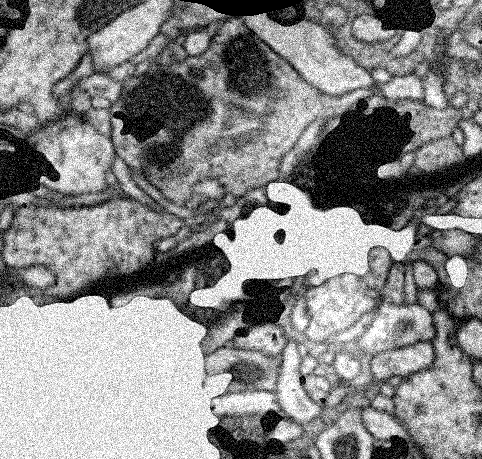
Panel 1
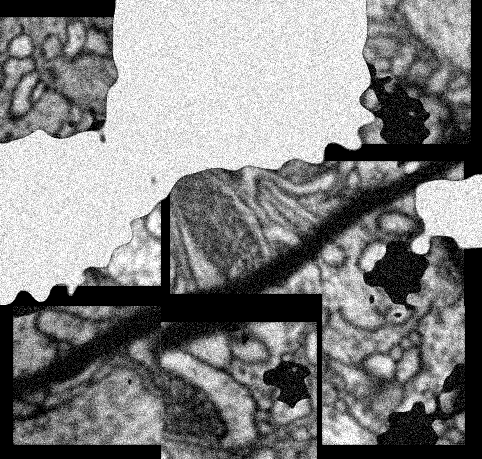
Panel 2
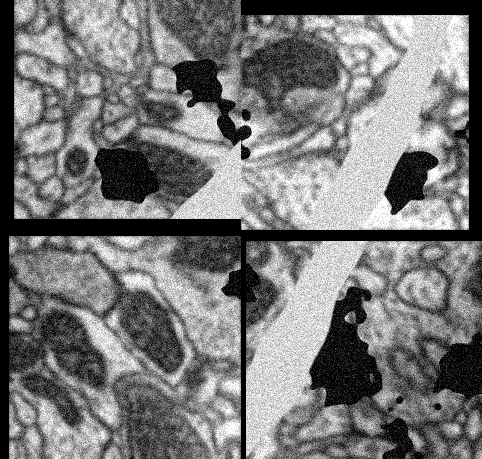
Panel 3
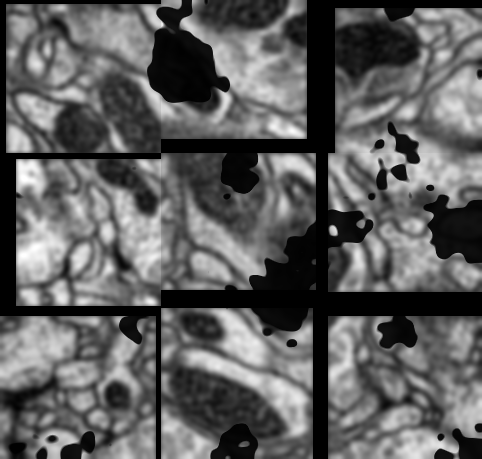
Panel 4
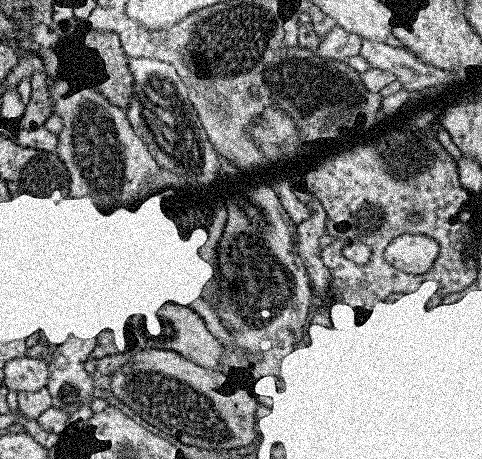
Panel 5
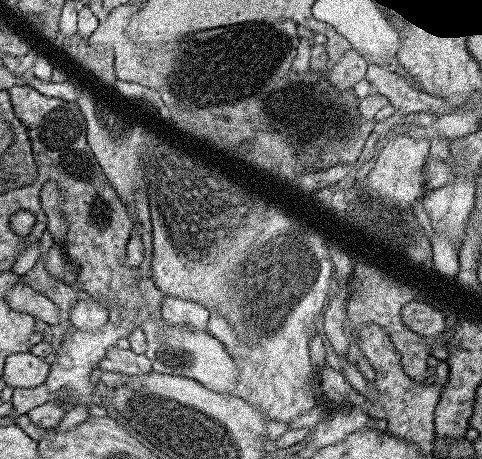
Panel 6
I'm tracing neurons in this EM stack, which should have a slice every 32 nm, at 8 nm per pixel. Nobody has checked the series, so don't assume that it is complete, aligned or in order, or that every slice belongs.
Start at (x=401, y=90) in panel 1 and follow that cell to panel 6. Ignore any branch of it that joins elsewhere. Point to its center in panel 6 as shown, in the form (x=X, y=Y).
(x=226, y=81)

